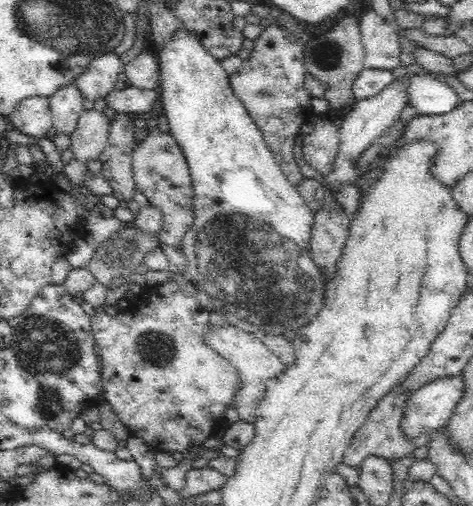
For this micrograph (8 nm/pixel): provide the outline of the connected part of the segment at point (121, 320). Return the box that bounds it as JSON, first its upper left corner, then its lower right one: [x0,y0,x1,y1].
[90,280,241,454]

